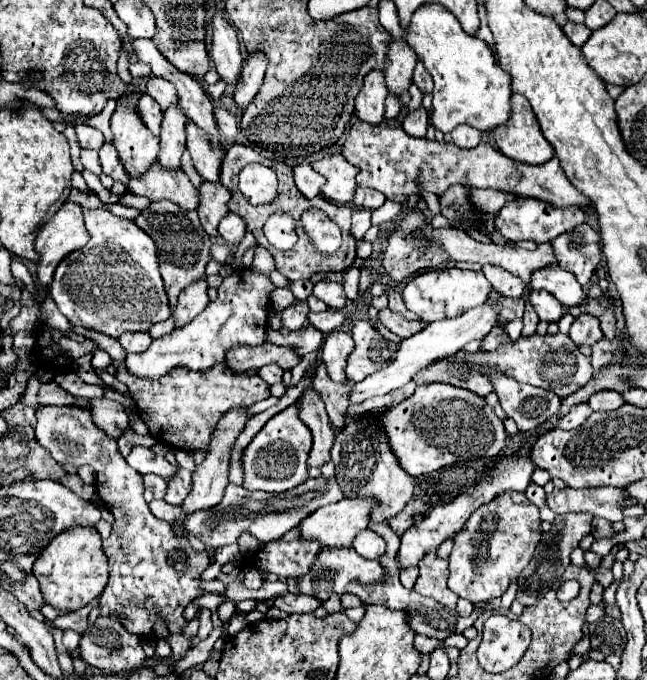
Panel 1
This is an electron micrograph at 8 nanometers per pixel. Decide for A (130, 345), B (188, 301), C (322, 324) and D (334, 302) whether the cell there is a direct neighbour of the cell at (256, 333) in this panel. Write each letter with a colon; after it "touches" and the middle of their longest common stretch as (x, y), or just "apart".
A: touches (142, 351)
B: touches (194, 317)
C: apart
D: apart

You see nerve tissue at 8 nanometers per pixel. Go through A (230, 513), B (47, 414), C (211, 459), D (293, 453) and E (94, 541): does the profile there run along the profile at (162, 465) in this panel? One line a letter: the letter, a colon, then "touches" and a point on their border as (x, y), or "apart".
A: apart
B: touches (132, 467)
C: apart
D: apart
E: apart

